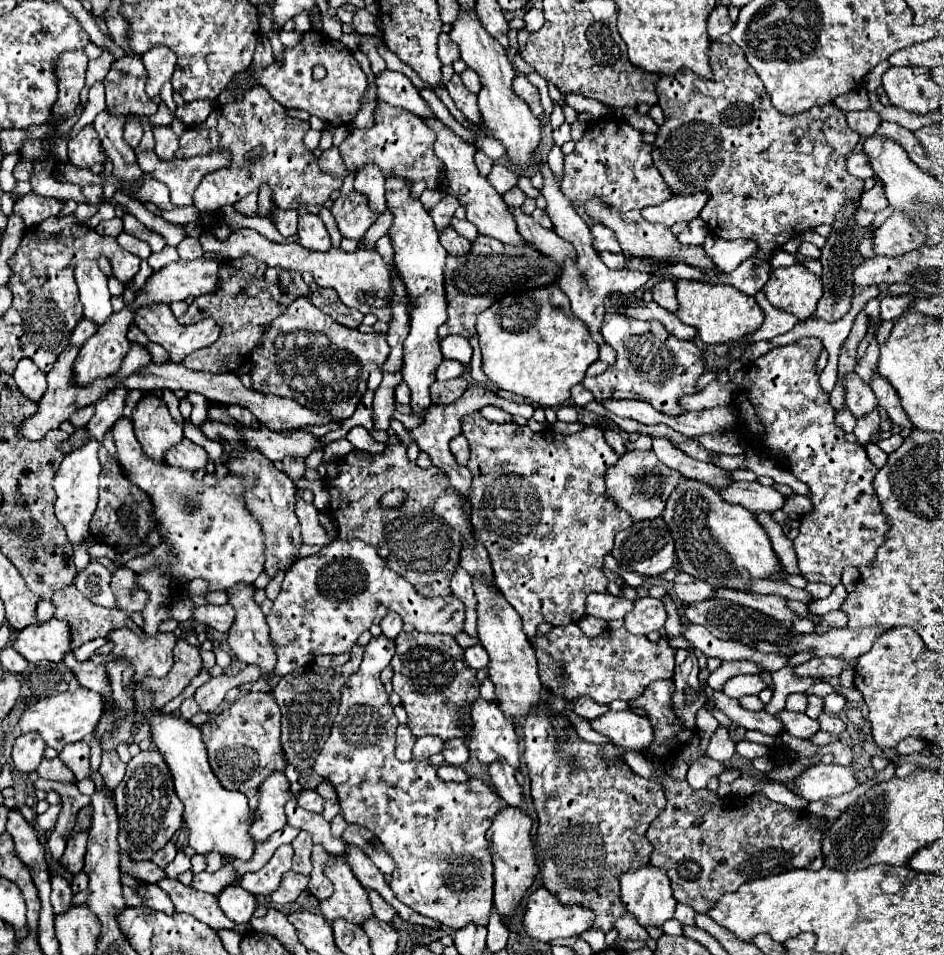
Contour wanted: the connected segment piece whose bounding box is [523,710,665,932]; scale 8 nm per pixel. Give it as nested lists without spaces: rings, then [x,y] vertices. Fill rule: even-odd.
[[[535,710],[535,714],[527,714],[523,722],[523,742],[523,756],[531,778],[531,796],[539,816],[537,842],[543,852],[543,886],[563,904],[581,904],[595,910],[595,928],[609,932],[615,926],[615,920],[625,912],[619,898],[621,874],[649,864],[651,842],[647,840],[645,832],[651,820],[665,806],[663,790],[659,782],[637,776],[625,762],[607,766],[607,762],[599,758],[599,746],[579,738],[569,721],[564,718],[561,721],[539,710]],[[558,740],[563,743],[555,746]],[[571,757],[576,760],[578,768],[575,770],[568,766]]]

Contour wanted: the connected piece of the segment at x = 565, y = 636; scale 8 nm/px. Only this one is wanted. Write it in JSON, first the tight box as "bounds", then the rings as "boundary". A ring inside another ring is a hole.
{"bounds":[535,624,677,704],"boundary":[[[567,624],[555,626],[547,634],[537,634],[535,638],[543,686],[569,702],[581,696],[591,696],[599,704],[609,704],[617,698],[635,700],[651,682],[673,678],[675,652],[677,650],[669,646],[667,636],[661,636],[659,642],[651,642],[647,636],[635,636],[625,628],[607,628],[599,636],[589,638],[577,624]],[[601,638],[609,638],[611,642],[599,642]]]}

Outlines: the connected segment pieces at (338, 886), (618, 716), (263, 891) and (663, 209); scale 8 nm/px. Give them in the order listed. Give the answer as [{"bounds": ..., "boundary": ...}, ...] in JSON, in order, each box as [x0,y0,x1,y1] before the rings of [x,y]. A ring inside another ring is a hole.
[{"bounds":[319,860,373,926],"boundary":[[[337,860],[337,864],[325,866],[323,872],[327,872],[327,878],[335,888],[331,898],[319,902],[319,908],[329,922],[335,918],[347,918],[349,922],[361,926],[367,918],[373,916],[367,890],[353,876],[351,866],[345,864],[345,860]]]},{"bounds":[591,710,655,752],"boundary":[[[631,710],[625,712],[607,712],[605,716],[591,720],[593,730],[609,736],[615,746],[625,750],[641,752],[651,744],[651,738],[655,736],[651,730],[651,722],[647,718],[637,716]]]},{"bounds":[239,846,293,896],"boundary":[[[279,846],[277,852],[273,854],[273,858],[259,872],[245,874],[239,884],[253,896],[269,896],[273,890],[277,890],[281,876],[285,872],[289,872],[291,858],[293,858],[293,848]]]},{"bounds":[641,192,711,228],"boundary":[[[695,192],[689,196],[673,196],[659,206],[643,208],[641,216],[649,222],[661,222],[671,228],[679,220],[691,222],[691,220],[699,218],[699,212],[703,210],[703,206],[707,204],[709,198],[711,198],[711,194],[705,194],[705,192]]]}]

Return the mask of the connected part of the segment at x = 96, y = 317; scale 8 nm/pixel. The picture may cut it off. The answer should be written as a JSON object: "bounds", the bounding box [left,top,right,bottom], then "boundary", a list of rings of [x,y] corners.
{"bounds":[75,260,113,326],"boundary":[[[83,260],[75,266],[75,280],[79,286],[85,316],[93,320],[97,326],[101,326],[113,312],[107,276],[99,270],[95,260]]]}

